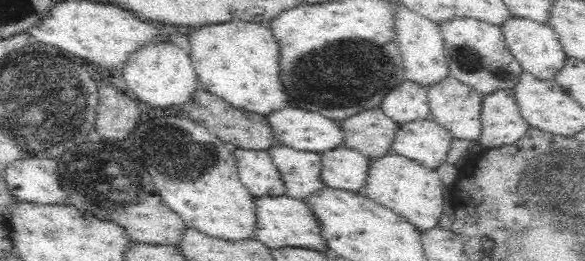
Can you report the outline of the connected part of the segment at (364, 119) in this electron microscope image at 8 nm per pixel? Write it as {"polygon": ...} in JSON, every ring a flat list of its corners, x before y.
{"polygon":[[378,106,360,111,338,122,343,133,343,145,358,150,369,159,392,153,398,123]]}

